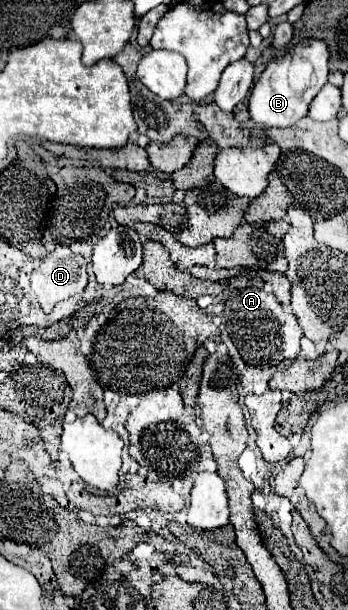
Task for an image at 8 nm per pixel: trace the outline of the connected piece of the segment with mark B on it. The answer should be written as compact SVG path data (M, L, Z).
M307 40L303 44L297 44L285 56L271 60L253 88L251 102L249 102L251 118L259 124L267 124L275 128L293 126L295 122L305 118L311 100L317 96L317 92L327 82L327 74L329 74L329 68L327 68L329 54L327 52L329 50L323 42Z

